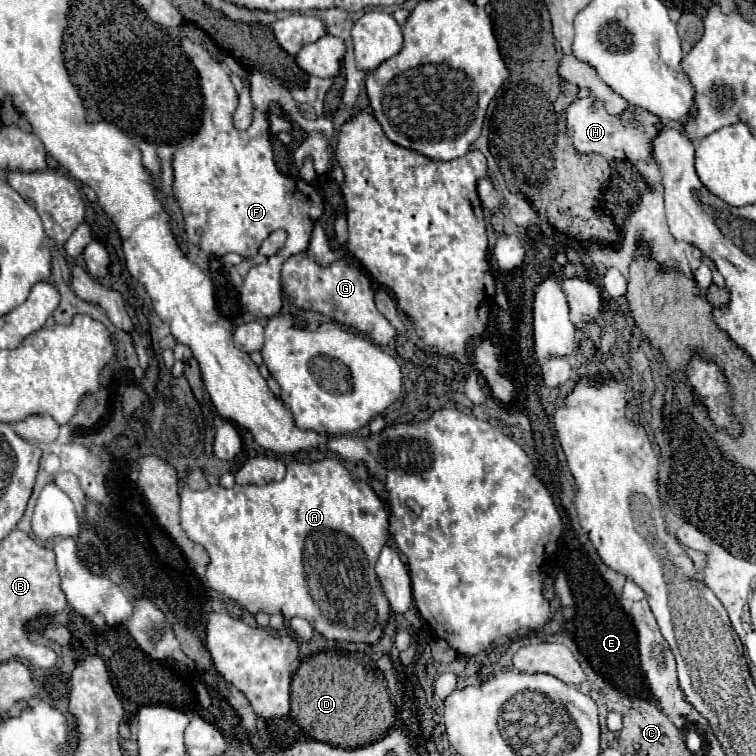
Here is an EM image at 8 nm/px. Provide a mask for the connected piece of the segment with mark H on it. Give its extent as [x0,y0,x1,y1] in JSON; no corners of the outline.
[566,97,660,161]

